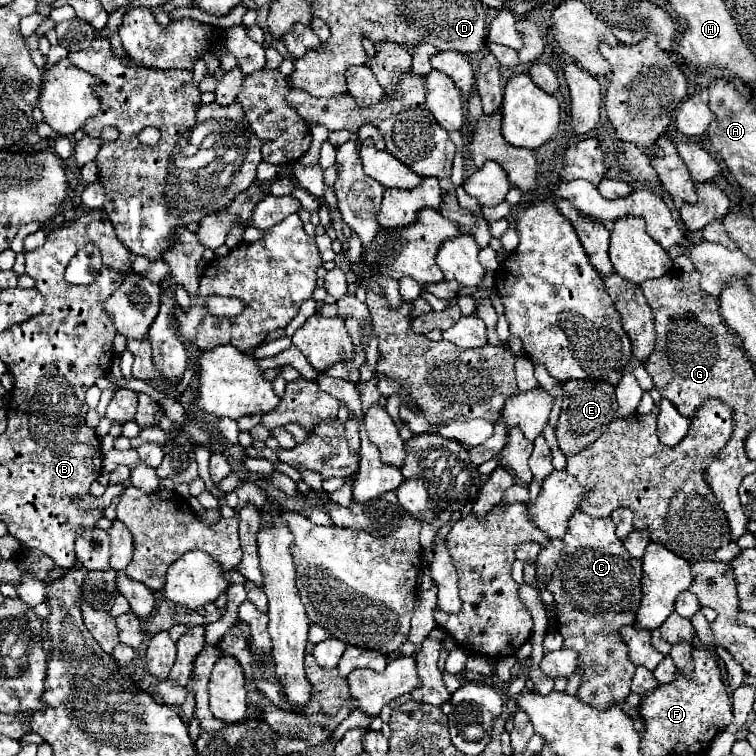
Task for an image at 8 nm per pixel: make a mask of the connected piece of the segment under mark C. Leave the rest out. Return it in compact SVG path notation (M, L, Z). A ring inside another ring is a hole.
M574 512L568 520L562 542L564 548L556 560L552 578L546 582L536 580L536 584L554 594L558 632L564 638L564 648L578 654L582 682L576 696L580 702L596 710L606 710L610 702L626 700L636 670L628 660L626 644L618 640L618 630L634 624L634 614L642 598L642 562L628 556L622 540L616 536L616 524L612 518L594 518L584 512Z

